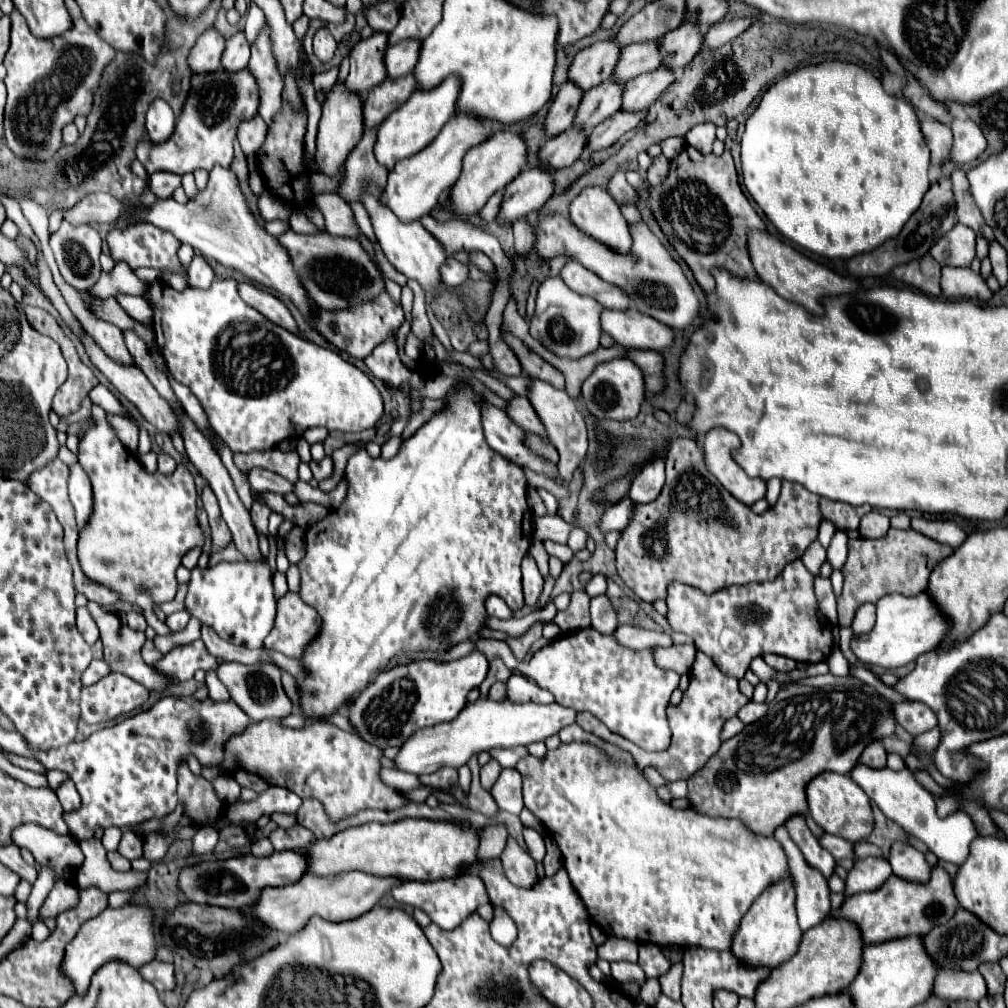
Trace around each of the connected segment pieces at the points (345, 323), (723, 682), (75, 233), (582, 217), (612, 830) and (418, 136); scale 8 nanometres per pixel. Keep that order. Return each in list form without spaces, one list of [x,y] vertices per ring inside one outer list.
[[[381,293],[377,301],[369,301],[369,305],[357,305],[353,309],[343,311],[321,311],[321,317],[317,317],[317,331],[323,333],[335,347],[351,353],[353,357],[365,359],[379,343],[389,339],[391,333],[395,333],[403,325],[403,311],[401,305],[395,305],[387,293]]]
[[[697,651],[693,667],[691,667],[691,675],[689,675],[689,687],[683,693],[681,703],[679,705],[673,705],[673,703],[667,705],[671,743],[665,751],[645,751],[645,749],[637,747],[635,743],[621,737],[619,733],[609,731],[605,723],[601,723],[597,717],[593,717],[587,711],[577,713],[575,723],[581,725],[585,731],[601,737],[603,741],[631,753],[639,769],[653,765],[667,781],[679,781],[679,779],[689,779],[697,769],[701,769],[705,765],[705,761],[713,753],[717,753],[717,749],[721,747],[721,731],[723,731],[725,721],[735,717],[737,711],[747,703],[749,703],[749,699],[739,691],[739,681],[735,677],[721,673],[709,655],[705,655],[703,651]]]
[[[63,221],[61,227],[51,233],[49,237],[49,245],[55,253],[55,261],[59,265],[59,271],[63,275],[63,279],[75,287],[77,291],[85,291],[89,287],[93,287],[101,275],[101,267],[99,267],[99,255],[101,255],[101,235],[97,229],[93,229],[91,225],[71,225],[69,221]]]
[[[587,187],[583,189],[571,203],[569,207],[571,211],[571,221],[577,229],[581,229],[585,235],[593,237],[595,241],[607,245],[609,249],[613,249],[615,253],[619,255],[627,255],[631,251],[631,245],[633,245],[633,237],[631,237],[631,231],[629,231],[629,223],[627,219],[623,217],[621,213],[621,207],[613,201],[613,197],[601,189],[601,187]]]
[[[567,743],[561,745],[557,751],[549,751],[547,757],[535,759],[525,757],[525,761],[517,763],[519,773],[523,775],[523,799],[525,807],[531,809],[543,825],[547,825],[547,831],[555,839],[557,847],[561,849],[565,869],[571,877],[571,883],[579,897],[583,899],[591,919],[595,925],[599,925],[605,933],[625,937],[637,943],[655,943],[655,945],[679,945],[679,947],[703,947],[703,949],[729,949],[729,937],[737,931],[737,925],[741,917],[749,911],[751,903],[767,889],[767,885],[773,885],[773,881],[785,881],[789,879],[789,865],[787,865],[787,855],[783,847],[777,843],[775,837],[755,837],[751,835],[737,819],[715,819],[707,815],[699,815],[693,809],[683,809],[675,811],[671,805],[665,805],[659,801],[655,789],[649,785],[649,781],[643,777],[643,773],[637,767],[627,767],[627,765],[615,765],[607,763],[603,751],[599,751],[595,745],[589,743]]]
[[[449,77],[449,81],[443,81],[437,89],[429,89],[427,93],[413,93],[401,109],[393,111],[377,129],[377,141],[375,141],[375,159],[379,165],[383,165],[387,171],[395,167],[397,161],[407,159],[421,149],[425,149],[443,129],[443,125],[453,117],[453,101],[457,101],[457,81]]]

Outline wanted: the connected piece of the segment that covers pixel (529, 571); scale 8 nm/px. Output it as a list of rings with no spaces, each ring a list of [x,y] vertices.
[[[531,555],[523,557],[521,571],[523,571],[525,605],[537,607],[537,601],[539,601],[539,595],[541,595],[541,589],[543,589],[543,577],[541,577],[541,573],[537,569],[537,563],[535,563],[535,559]]]

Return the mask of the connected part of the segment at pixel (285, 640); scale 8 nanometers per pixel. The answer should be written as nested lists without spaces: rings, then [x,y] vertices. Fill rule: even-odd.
[[[287,591],[277,601],[277,619],[273,631],[265,637],[265,647],[277,649],[287,657],[301,657],[303,647],[317,635],[321,627],[319,613],[307,605],[299,593]]]

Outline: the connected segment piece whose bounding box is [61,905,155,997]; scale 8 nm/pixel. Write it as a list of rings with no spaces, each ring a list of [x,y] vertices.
[[[125,905],[119,909],[105,909],[97,917],[85,921],[75,935],[75,939],[65,947],[65,957],[61,963],[61,971],[73,983],[75,995],[83,997],[89,989],[91,977],[111,961],[125,961],[135,969],[151,961],[155,955],[155,939],[153,939],[153,913],[147,907]]]

